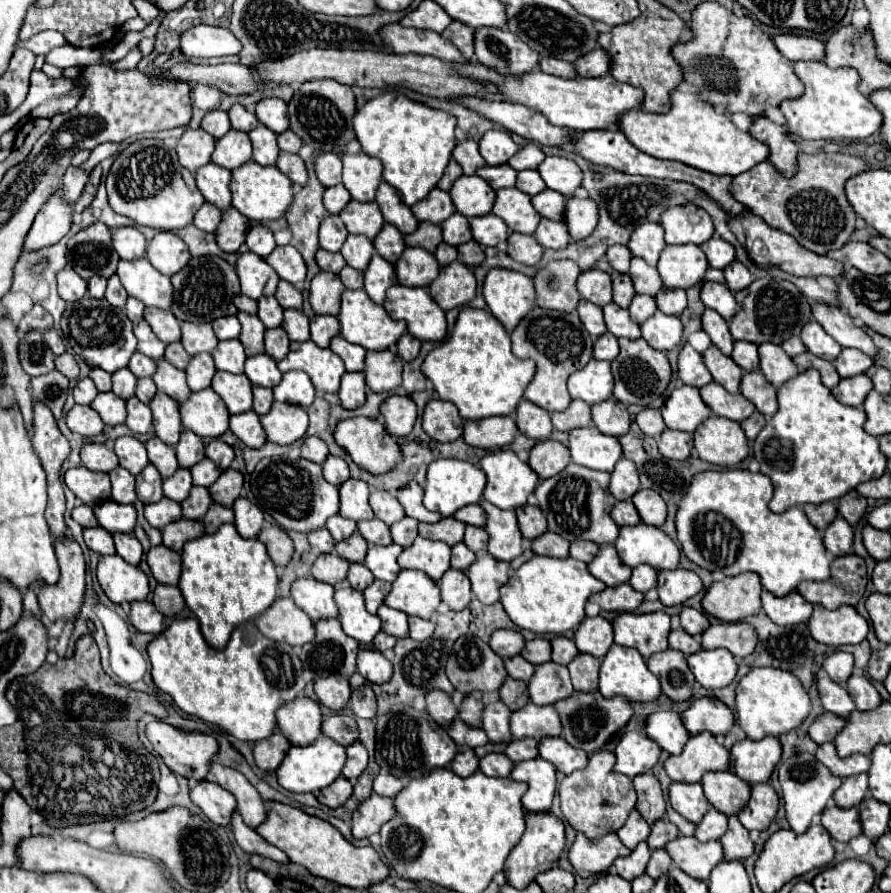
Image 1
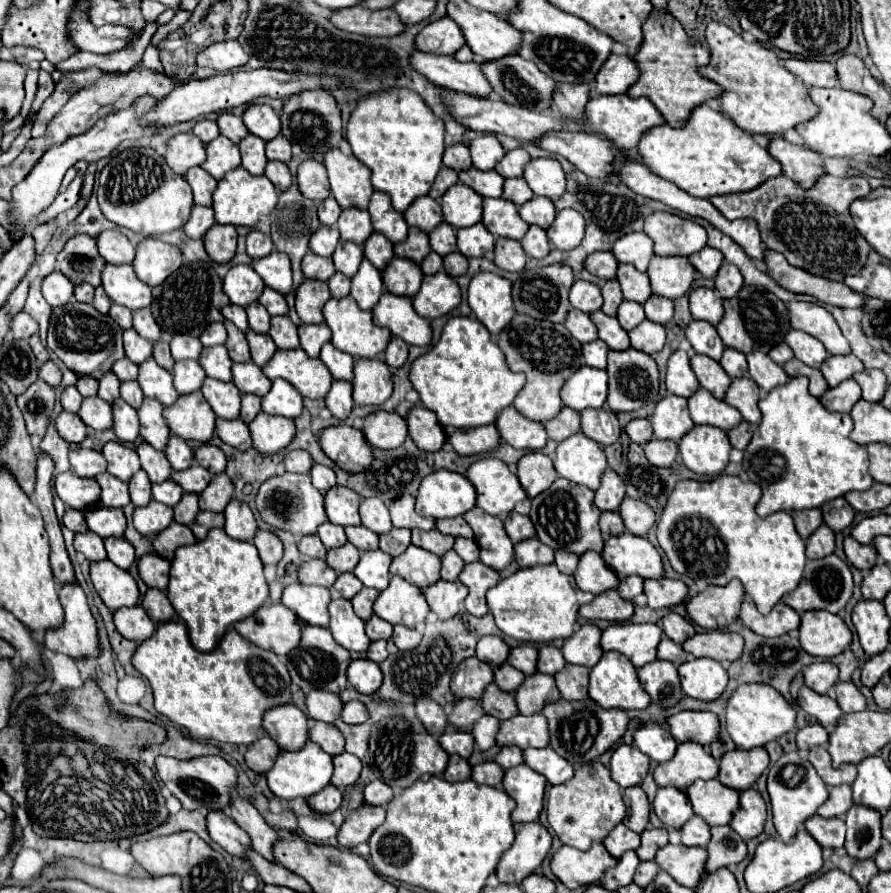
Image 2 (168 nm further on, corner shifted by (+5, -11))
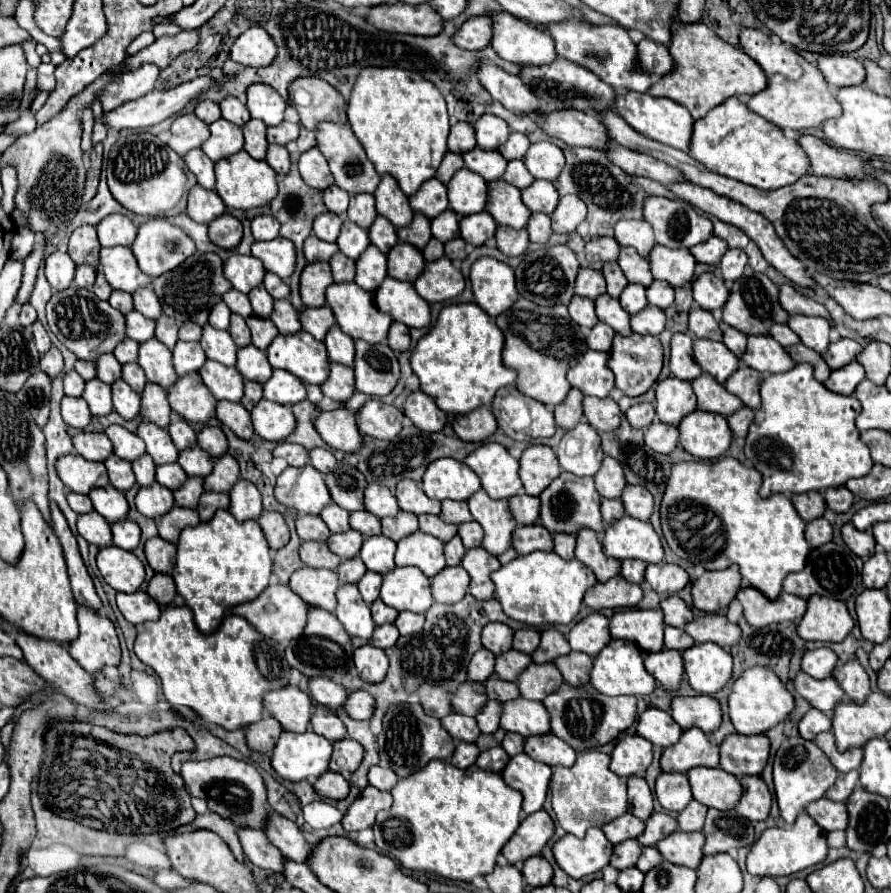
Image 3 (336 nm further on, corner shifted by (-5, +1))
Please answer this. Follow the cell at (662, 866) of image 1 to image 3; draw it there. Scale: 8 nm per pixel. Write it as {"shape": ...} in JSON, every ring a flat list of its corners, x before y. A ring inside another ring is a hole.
{"shape":[[644,847,642,857,638,859,636,867,638,867,642,873,648,873,648,871,650,871,652,867,656,867,660,861,662,861,662,855,658,853,656,847]]}

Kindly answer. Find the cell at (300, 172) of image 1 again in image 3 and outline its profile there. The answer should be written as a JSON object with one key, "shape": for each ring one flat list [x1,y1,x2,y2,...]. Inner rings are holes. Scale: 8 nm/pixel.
{"shape":[[270,145,266,161,270,167,274,167,278,175,286,175,286,171,290,171,290,155,282,145]]}

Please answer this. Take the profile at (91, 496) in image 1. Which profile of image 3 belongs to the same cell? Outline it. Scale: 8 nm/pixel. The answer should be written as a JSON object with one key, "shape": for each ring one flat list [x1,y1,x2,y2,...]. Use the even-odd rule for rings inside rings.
{"shape":[[64,455,58,459,58,475,70,491,84,495,88,495,94,488,108,485,104,463,86,461,80,455]]}

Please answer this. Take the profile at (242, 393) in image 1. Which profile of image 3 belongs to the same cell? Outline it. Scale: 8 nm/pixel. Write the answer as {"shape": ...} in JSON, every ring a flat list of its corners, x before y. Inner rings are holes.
{"shape":[[206,361,206,365,198,371,212,391,212,395,222,401,240,401,244,391,244,377,236,367,226,367,218,361]]}

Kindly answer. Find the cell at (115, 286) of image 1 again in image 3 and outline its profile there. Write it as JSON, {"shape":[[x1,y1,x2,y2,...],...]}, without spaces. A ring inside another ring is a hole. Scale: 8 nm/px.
{"shape":[[98,269,96,283,94,283,94,293,96,293,96,297,100,297,100,299,108,299,108,297,110,297,110,293,112,293,110,283,106,281,106,277,102,275,102,271,100,271,100,269]]}

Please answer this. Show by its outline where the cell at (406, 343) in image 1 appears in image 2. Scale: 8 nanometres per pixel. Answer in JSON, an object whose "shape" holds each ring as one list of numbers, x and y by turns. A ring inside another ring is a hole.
{"shape":[[392,337,390,343,388,343,388,347,386,347,386,351,384,351,384,361,386,361,390,367,398,369,398,367,404,365,406,359,408,359,408,345,406,345,402,339]]}

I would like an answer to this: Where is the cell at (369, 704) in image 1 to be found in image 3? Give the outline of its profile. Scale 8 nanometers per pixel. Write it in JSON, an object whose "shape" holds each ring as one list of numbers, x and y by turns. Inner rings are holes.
{"shape":[[354,691,344,703,344,709,352,719,370,719,374,715,374,697,366,691]]}

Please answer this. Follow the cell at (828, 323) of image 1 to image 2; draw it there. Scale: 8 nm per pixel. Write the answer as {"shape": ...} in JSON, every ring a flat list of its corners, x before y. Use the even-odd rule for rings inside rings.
{"shape":[[792,301,786,307,788,307,790,325,794,329,800,329,800,331,816,337,834,355,850,353,848,341,840,333,836,319,824,307,820,307,816,303,802,303,802,301]]}

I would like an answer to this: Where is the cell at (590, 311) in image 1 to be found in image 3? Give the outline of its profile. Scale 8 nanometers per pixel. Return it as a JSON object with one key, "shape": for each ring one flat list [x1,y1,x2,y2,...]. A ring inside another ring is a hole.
{"shape":[[574,295,570,305,568,305,568,311,570,311,570,317,574,319,574,323,578,323,580,327,590,329,590,327,594,327,598,323,598,315,594,311,594,301,592,299]]}

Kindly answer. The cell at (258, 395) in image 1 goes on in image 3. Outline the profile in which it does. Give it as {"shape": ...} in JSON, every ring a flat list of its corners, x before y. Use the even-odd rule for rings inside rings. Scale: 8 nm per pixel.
{"shape":[[246,381,244,383,244,397,242,397,242,405,252,411,254,405,262,399,262,385,256,381]]}

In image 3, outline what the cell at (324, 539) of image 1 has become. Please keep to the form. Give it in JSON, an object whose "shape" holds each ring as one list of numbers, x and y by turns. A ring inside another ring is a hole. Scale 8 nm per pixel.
{"shape":[[298,515,296,531,302,541,328,541,330,529,320,517,314,515]]}

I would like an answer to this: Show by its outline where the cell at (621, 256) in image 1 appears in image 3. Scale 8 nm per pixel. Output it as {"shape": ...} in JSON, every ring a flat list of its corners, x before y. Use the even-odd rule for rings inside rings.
{"shape":[[598,237,598,239,586,243,584,253,590,263,614,263,614,261,618,261,620,245,612,237]]}

